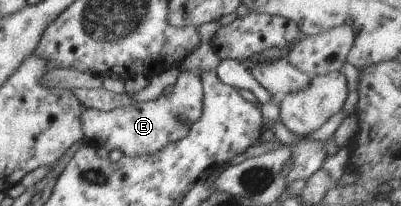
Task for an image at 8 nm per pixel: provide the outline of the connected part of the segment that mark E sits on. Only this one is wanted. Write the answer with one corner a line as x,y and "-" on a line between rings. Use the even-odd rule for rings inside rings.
180,72
170,94
164,94
154,101
134,102
110,111
81,107
81,124
85,139
97,149
119,149
126,156
154,154
169,143
186,137
189,126
202,115
203,83
194,72

